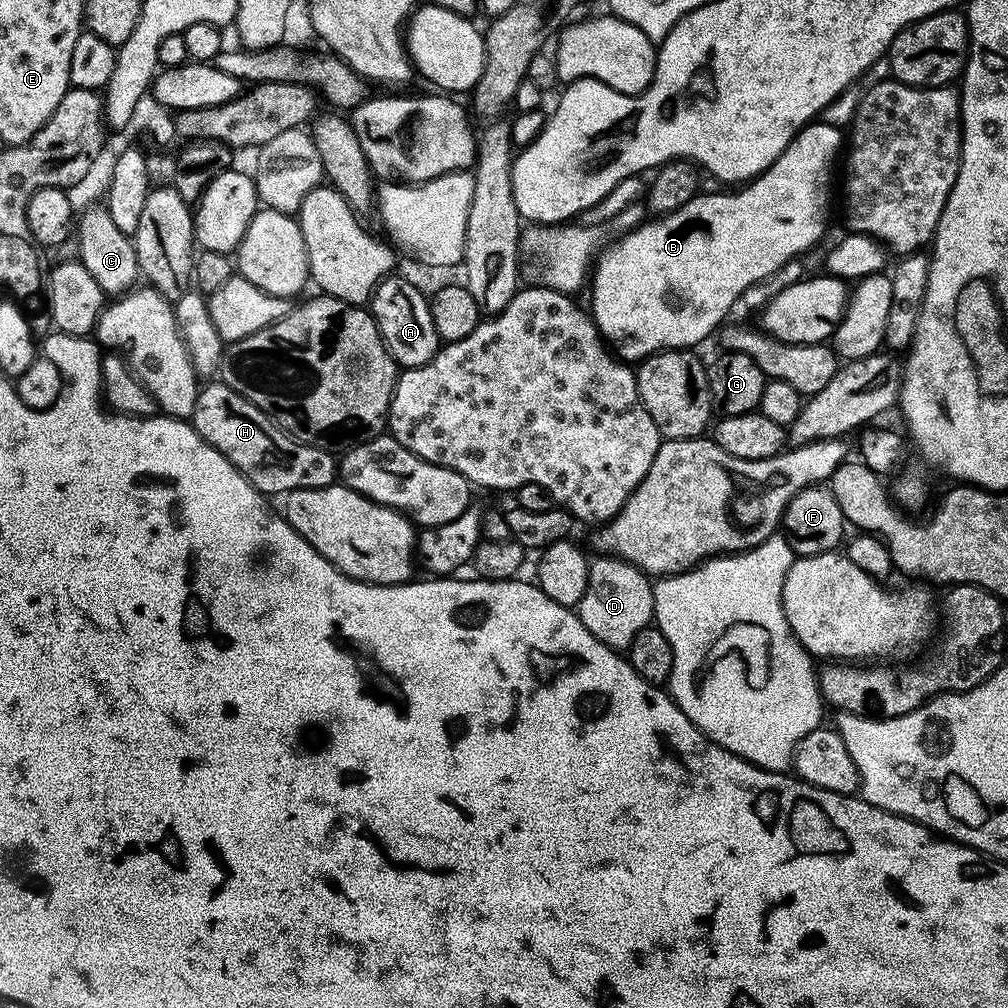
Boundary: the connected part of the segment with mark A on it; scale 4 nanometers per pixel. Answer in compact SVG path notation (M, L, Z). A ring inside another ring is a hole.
M399 274L385 276L372 291L370 311L382 334L384 345L397 365L417 368L434 359L442 341L434 330L432 305L429 297L420 293L410 282L406 282Z

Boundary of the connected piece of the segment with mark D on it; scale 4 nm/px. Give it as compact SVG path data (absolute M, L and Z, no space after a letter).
M600 554L597 557L597 560L593 559L588 565L586 594L582 594L580 599L578 615L582 626L586 626L586 630L590 630L590 634L594 634L594 638L598 638L598 642L602 642L607 648L613 650L626 650L630 646L630 642L634 642L638 630L649 627L653 623L654 594L652 589L654 584L648 573L640 568L635 568L630 562L607 554Z

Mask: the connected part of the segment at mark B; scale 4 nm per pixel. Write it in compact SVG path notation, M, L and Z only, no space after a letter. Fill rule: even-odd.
M809 122L797 132L783 154L760 177L735 190L724 190L728 192L712 192L709 196L697 194L693 200L686 202L678 210L661 215L659 218L652 218L652 221L649 219L639 227L621 235L615 242L608 244L606 250L599 253L598 263L594 268L596 277L593 275L590 280L590 288L592 286L590 315L595 320L596 327L600 329L601 337L611 345L615 355L625 362L639 362L652 355L653 352L691 349L696 346L692 344L702 343L712 331L713 335L729 319L728 311L734 306L737 307L739 298L747 287L754 286L760 280L765 280L767 276L772 276L791 260L803 257L805 255L803 252L810 251L815 244L819 245L830 228L828 226L828 187L832 184L832 167L835 164L837 167L841 152L841 129L823 122Z

